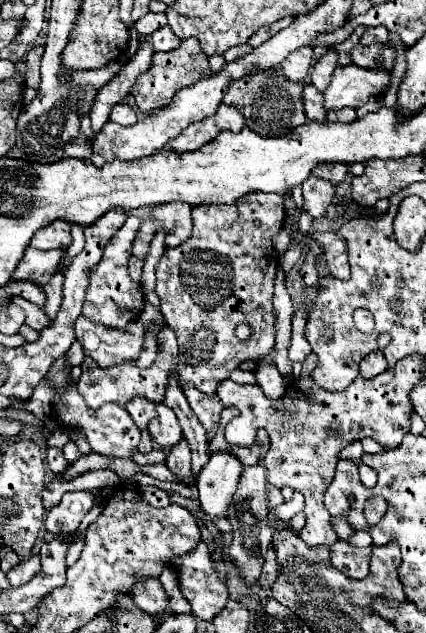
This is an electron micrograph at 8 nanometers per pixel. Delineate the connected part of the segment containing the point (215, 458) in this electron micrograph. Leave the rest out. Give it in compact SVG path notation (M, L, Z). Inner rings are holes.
M224 450L224 452L212 452L210 462L200 472L198 478L200 504L206 514L206 526L216 538L220 538L222 534L214 526L214 520L226 516L226 508L232 500L232 494L236 492L242 470L244 466L240 464L240 460Z

